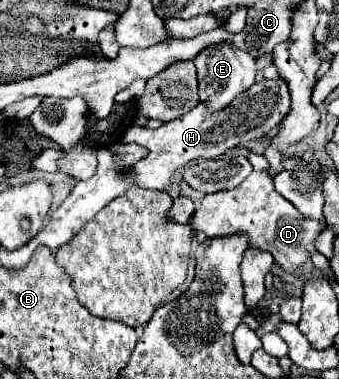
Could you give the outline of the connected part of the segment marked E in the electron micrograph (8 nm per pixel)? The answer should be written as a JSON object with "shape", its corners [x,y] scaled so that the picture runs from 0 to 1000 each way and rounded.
{"shape":[[[649,111],[614,121],[590,142],[578,142],[566,164],[578,169],[584,185],[590,269],[602,269],[619,290],[667,285],[667,274],[678,274],[708,243],[720,243],[726,232],[737,232],[737,222],[749,222],[749,201],[755,201],[749,153],[732,137],[696,127],[684,111]]]}

